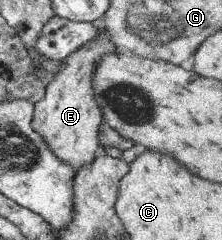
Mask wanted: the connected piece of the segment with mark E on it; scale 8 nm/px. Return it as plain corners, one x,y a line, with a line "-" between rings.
100,21
95,22
96,35
92,41
80,45
60,62
60,69
52,79
45,84
44,97
33,104
30,127
42,137
48,149
56,158
70,165
74,174
80,167
92,163
99,152
98,126
102,121
100,107
94,101
92,93
92,71
94,65
104,57
118,53
110,35
104,31

